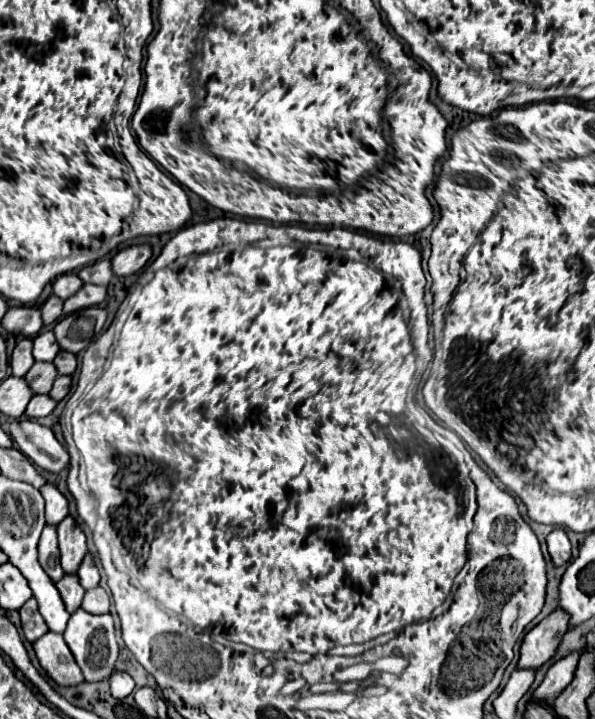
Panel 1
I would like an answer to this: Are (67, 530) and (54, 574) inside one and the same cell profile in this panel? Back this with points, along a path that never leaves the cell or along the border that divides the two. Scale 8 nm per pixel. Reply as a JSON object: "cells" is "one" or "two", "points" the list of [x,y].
{"cells":"two","points":[[56,526],[59,543],[59,558],[62,569],[64,570],[65,574]]}

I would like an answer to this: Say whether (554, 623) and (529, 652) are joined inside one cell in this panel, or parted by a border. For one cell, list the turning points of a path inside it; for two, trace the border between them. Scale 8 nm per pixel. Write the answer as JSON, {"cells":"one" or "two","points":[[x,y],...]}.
{"cells":"one","points":[[534,636]]}

